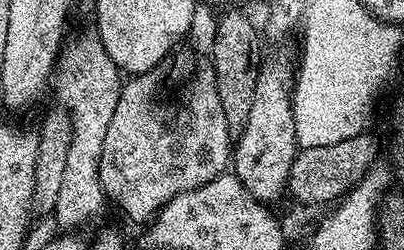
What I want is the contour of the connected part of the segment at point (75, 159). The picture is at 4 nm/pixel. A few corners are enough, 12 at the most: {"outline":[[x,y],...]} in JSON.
{"outline":[[94,31],[53,73],[73,126],[53,213],[63,230],[105,205],[101,146],[124,85]]}

